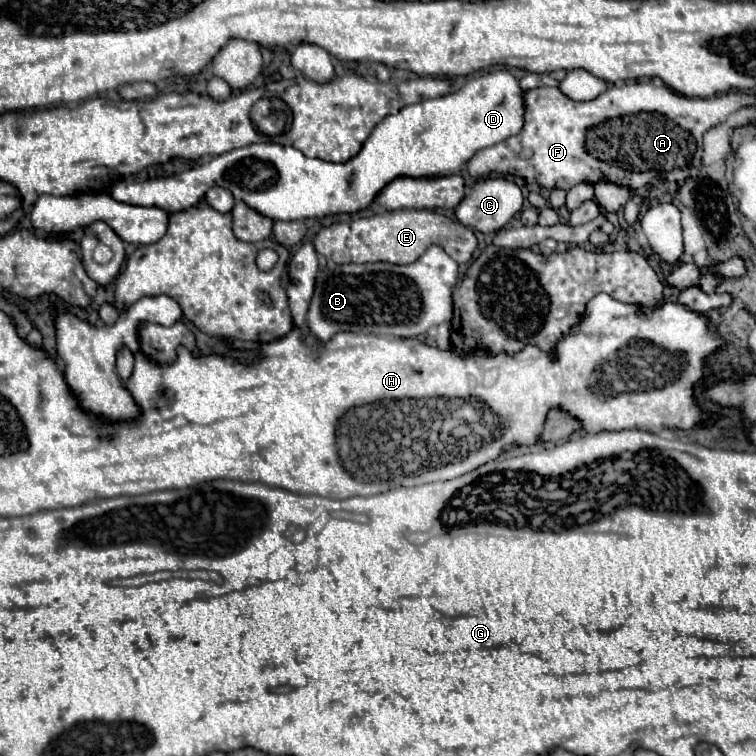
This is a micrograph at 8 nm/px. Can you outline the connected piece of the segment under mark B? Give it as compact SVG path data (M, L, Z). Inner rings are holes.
M430 246L416 262L396 266L388 262L374 264L328 264L316 278L316 290L308 308L308 332L316 342L328 342L338 332L376 334L386 338L416 338L428 328L450 322L452 288L458 282L458 264L438 246Z

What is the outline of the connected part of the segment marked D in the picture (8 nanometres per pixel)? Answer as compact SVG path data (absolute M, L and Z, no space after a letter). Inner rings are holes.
M492 70L484 72L470 82L466 82L460 90L434 98L434 100L422 100L418 104L404 106L398 114L386 116L368 136L368 140L362 144L362 150L350 158L348 162L326 162L320 158L308 158L294 146L282 146L276 142L266 144L250 144L244 148L230 150L226 154L214 156L208 164L190 168L186 172L180 172L170 178L156 178L146 182L132 182L120 180L112 188L112 198L126 204L136 206L158 206L166 212L180 212L196 206L206 190L210 190L214 184L220 188L226 188L234 194L234 198L246 202L252 210L258 214L264 214L272 220L306 220L306 218L324 218L334 214L354 214L366 210L384 186L396 178L438 178L438 176L450 176L456 174L462 164L466 164L478 150L494 146L498 142L504 142L506 138L518 134L524 124L524 104L522 104L522 88L518 80L510 74L510 70Z

